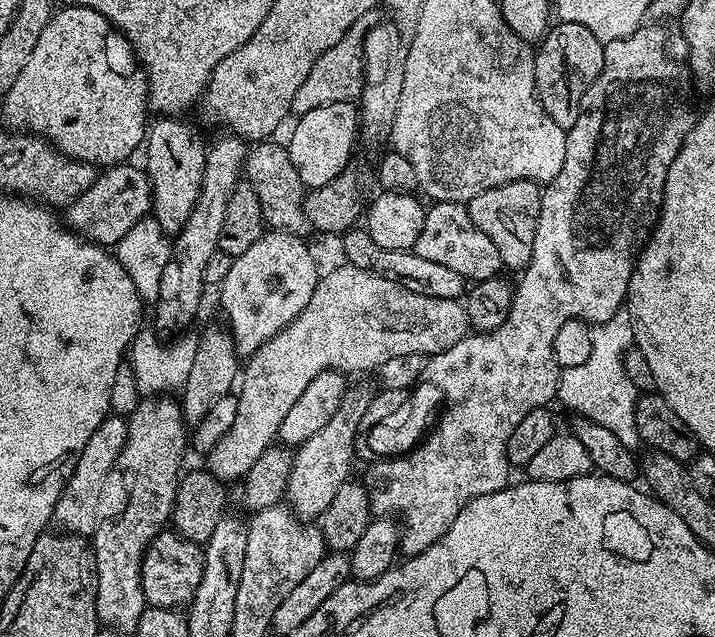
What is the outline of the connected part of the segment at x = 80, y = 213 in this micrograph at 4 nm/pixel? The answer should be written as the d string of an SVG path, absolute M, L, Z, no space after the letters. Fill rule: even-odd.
M135 163L114 164L103 169L96 181L86 191L78 194L72 204L67 205L67 227L77 236L82 236L92 244L115 246L119 240L126 238L126 233L152 210L152 184L143 167L135 168Z

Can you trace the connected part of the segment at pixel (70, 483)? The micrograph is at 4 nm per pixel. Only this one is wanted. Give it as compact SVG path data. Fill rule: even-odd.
M109 414L102 422L102 426L98 426L98 430L94 430L94 434L90 434L90 442L86 442L86 446L54 506L52 524L57 529L85 538L91 537L92 531L95 530L96 523L100 521L102 515L104 483L114 466L116 456L122 450L122 446L126 446L127 437L127 419L113 414Z

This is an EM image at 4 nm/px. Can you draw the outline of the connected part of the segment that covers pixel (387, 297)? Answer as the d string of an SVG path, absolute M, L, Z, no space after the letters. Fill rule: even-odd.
M347 262L341 268L328 272L316 281L314 294L310 294L310 302L287 324L270 342L266 342L257 352L247 357L242 368L242 379L238 384L238 414L234 418L234 426L226 430L226 438L218 442L218 446L207 453L207 471L218 479L231 482L239 481L262 458L267 448L273 447L280 435L282 418L290 414L294 402L302 398L302 390L318 378L323 372L368 372L379 370L390 358L399 358L402 354L418 354L431 358L437 352L450 350L454 342L469 335L468 312L459 299L432 298L425 294L416 294L390 278L382 277L376 272L354 267Z

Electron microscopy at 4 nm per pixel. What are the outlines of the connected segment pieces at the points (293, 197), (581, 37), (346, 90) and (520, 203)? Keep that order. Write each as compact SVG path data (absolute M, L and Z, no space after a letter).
M256 142L251 145L246 156L246 180L254 186L254 194L258 194L258 202L262 202L264 222L269 229L278 232L293 232L298 237L309 231L310 225L304 213L304 197L306 189L302 178L298 178L298 170L294 170L294 162L290 162L290 154L283 143Z
M556 22L544 33L544 38L539 41L535 53L534 78L538 98L542 102L546 114L550 114L550 118L554 118L554 122L558 122L558 126L567 130L570 126L574 126L574 118L578 118L582 94L586 94L586 90L594 82L594 78L598 78L598 74L602 70L604 44L598 38L594 38L594 34L590 34L590 30L586 30L586 26L578 26L578 22Z
M376 8L366 10L366 14L362 14L362 18L358 18L350 30L346 30L342 39L334 42L334 46L330 46L330 50L326 50L326 54L314 62L310 74L306 74L306 82L302 82L302 86L298 86L298 94L294 94L293 113L303 114L318 110L318 106L323 104L355 101L359 97L364 85L364 39L369 30L380 23L382 16L378 13Z
M532 180L506 182L497 188L486 190L467 201L466 207L474 226L494 242L501 265L505 269L523 270L530 262L534 250L534 234L540 213L541 185Z

